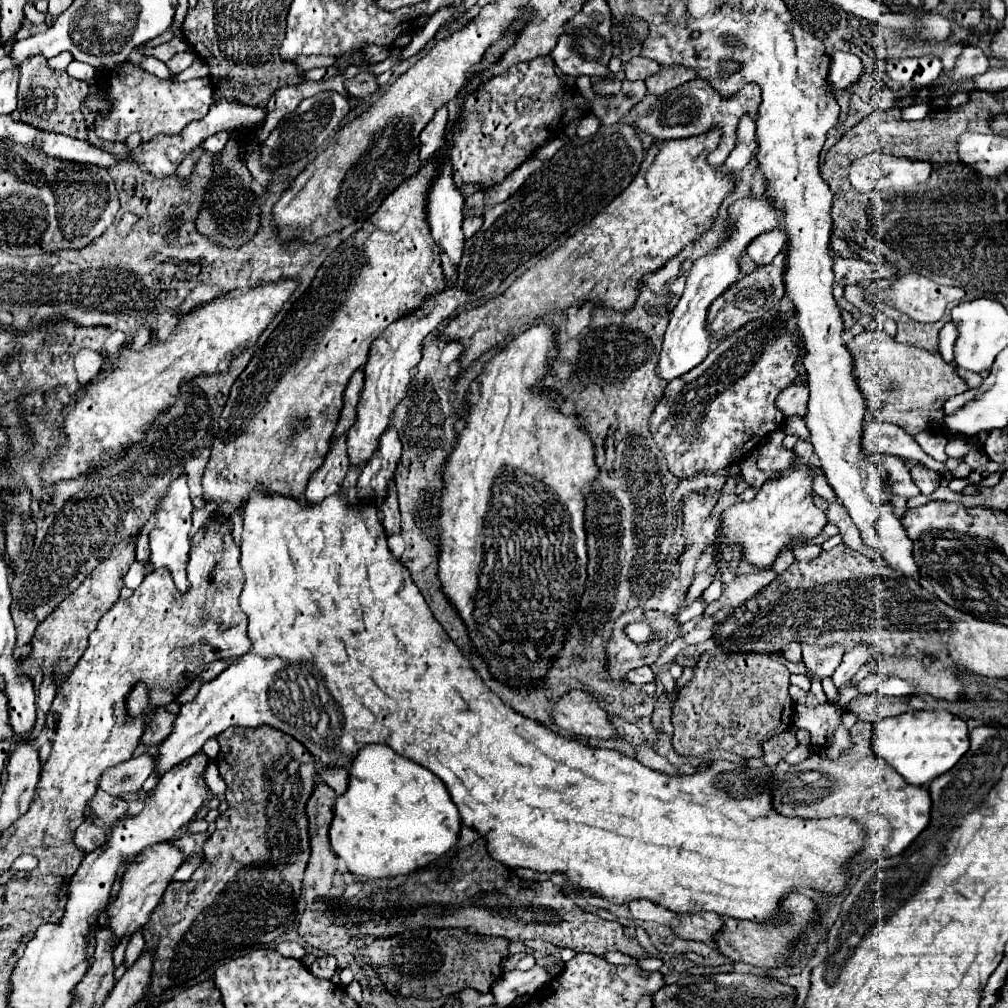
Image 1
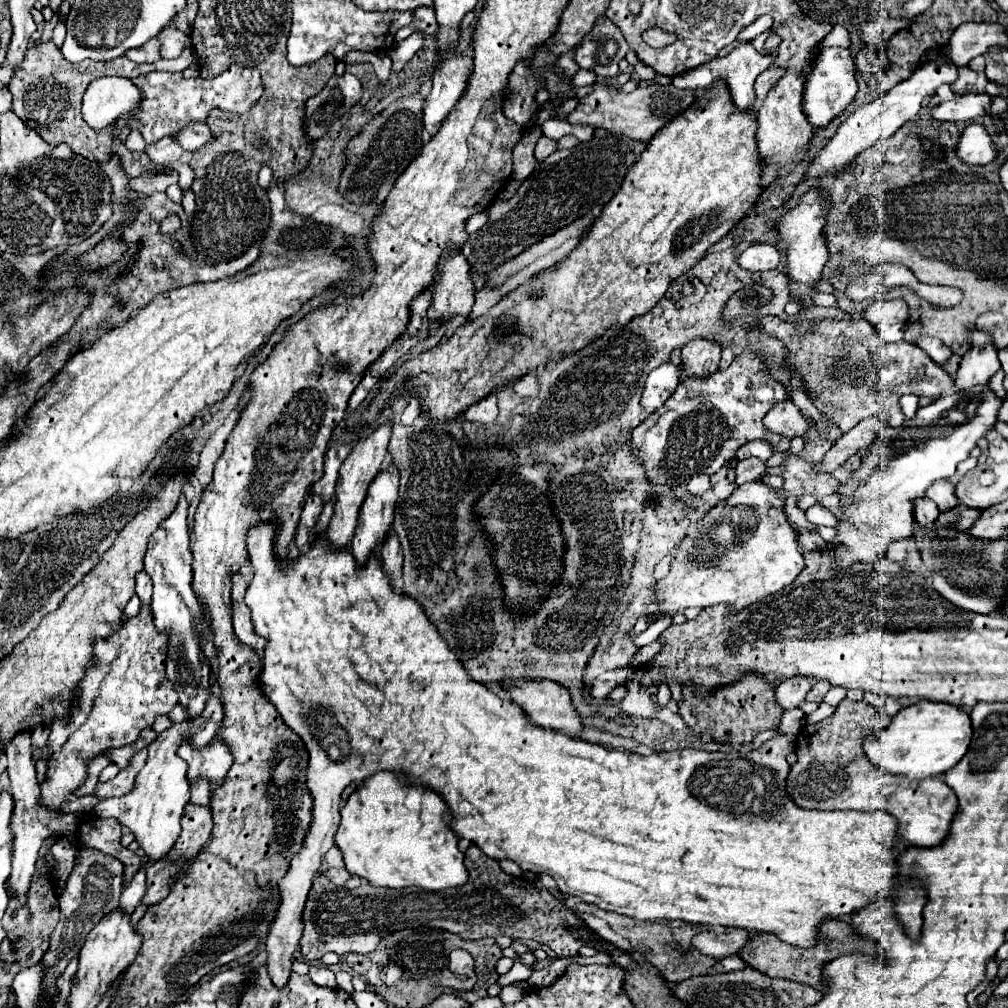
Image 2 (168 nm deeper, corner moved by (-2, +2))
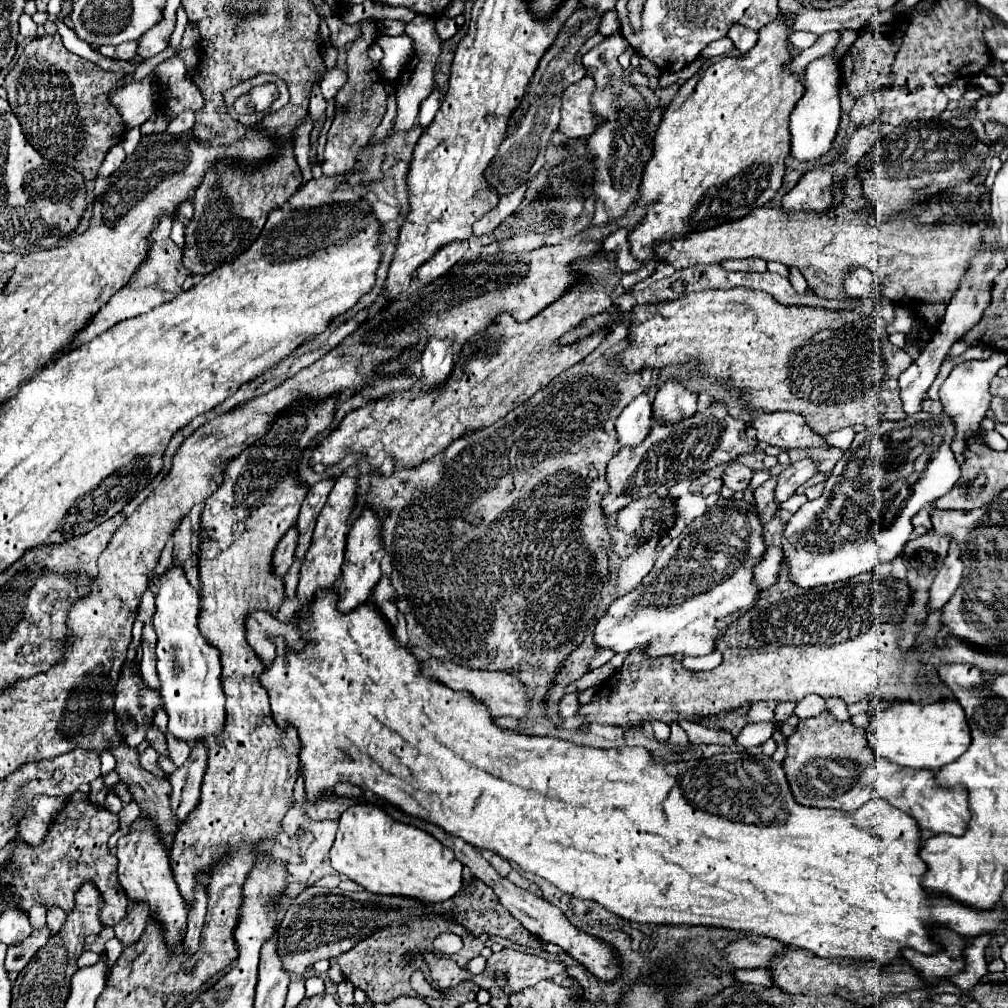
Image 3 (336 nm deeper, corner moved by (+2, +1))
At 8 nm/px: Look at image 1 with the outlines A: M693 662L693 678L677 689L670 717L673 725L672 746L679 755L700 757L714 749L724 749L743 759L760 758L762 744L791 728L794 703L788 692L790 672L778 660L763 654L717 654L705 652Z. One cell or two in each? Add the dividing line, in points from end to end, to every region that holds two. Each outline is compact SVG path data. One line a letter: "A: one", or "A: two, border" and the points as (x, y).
A: one

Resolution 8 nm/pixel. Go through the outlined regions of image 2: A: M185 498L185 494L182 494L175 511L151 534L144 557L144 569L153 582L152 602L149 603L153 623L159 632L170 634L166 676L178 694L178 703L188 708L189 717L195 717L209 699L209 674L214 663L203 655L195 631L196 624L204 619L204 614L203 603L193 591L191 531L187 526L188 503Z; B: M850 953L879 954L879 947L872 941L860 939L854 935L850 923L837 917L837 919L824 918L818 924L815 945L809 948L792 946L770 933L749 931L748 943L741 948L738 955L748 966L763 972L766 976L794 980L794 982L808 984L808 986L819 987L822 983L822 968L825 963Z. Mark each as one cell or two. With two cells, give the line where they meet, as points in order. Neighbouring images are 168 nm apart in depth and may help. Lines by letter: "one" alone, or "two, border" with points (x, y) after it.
A: one
B: one

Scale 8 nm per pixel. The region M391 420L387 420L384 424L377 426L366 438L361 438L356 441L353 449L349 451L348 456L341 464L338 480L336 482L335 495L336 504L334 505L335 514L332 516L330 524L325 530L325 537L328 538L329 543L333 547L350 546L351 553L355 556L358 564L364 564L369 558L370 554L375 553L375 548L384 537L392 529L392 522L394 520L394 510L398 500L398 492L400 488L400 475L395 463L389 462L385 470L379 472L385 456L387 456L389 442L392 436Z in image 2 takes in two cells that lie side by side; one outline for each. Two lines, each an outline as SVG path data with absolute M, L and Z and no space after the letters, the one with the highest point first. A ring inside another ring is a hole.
M387 420L384 424L377 426L366 438L356 441L353 449L349 451L348 456L341 464L338 480L336 482L335 495L336 504L334 505L335 514L332 516L330 524L325 530L325 537L333 547L349 546L354 536L357 519L359 519L359 511L365 501L367 489L373 478L378 474L385 456L387 456L389 442L392 436L391 420Z
M393 461L389 462L385 470L378 472L371 484L369 484L365 501L359 511L359 519L357 519L354 536L349 545L351 553L355 556L358 564L364 564L370 558L370 554L375 553L375 548L381 541L384 541L384 537L392 529L399 488L400 475Z

